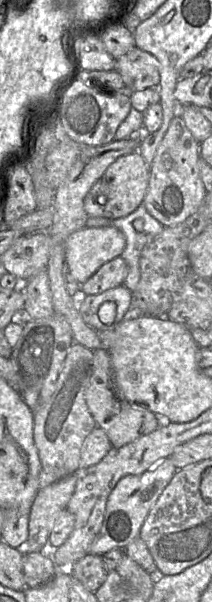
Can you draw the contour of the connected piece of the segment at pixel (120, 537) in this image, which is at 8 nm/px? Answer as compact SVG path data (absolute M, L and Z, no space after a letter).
M166 458L140 475L122 477L110 493L101 529L90 547L89 554L102 556L112 549L123 549L139 537L141 527L160 494L169 484L177 468Z

